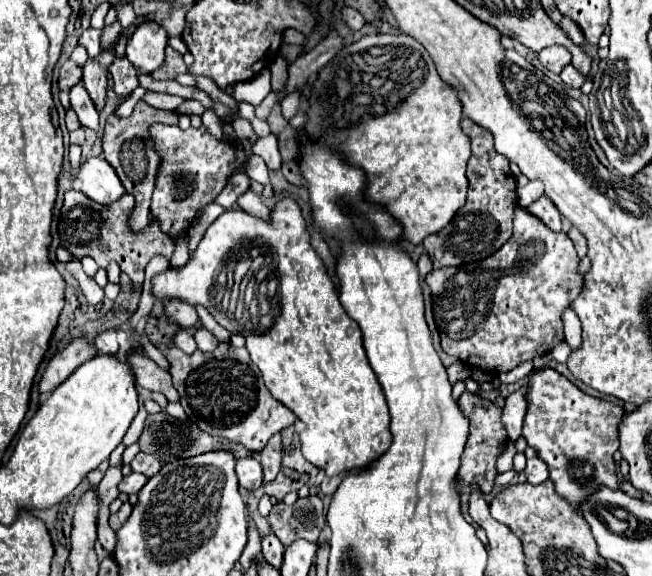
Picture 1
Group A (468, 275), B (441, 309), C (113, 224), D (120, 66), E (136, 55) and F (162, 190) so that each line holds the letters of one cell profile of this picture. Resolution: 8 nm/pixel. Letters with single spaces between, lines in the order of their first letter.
A B
C
D
E
F

